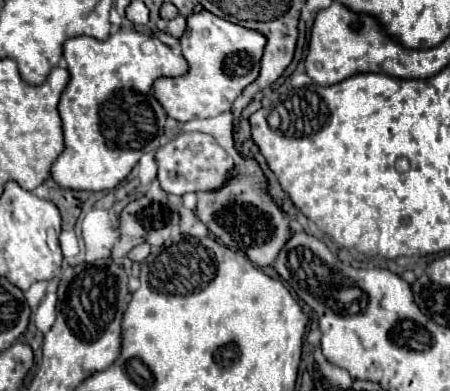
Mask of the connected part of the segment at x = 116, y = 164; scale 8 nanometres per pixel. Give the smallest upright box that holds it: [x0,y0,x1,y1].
[52,28,188,190]

